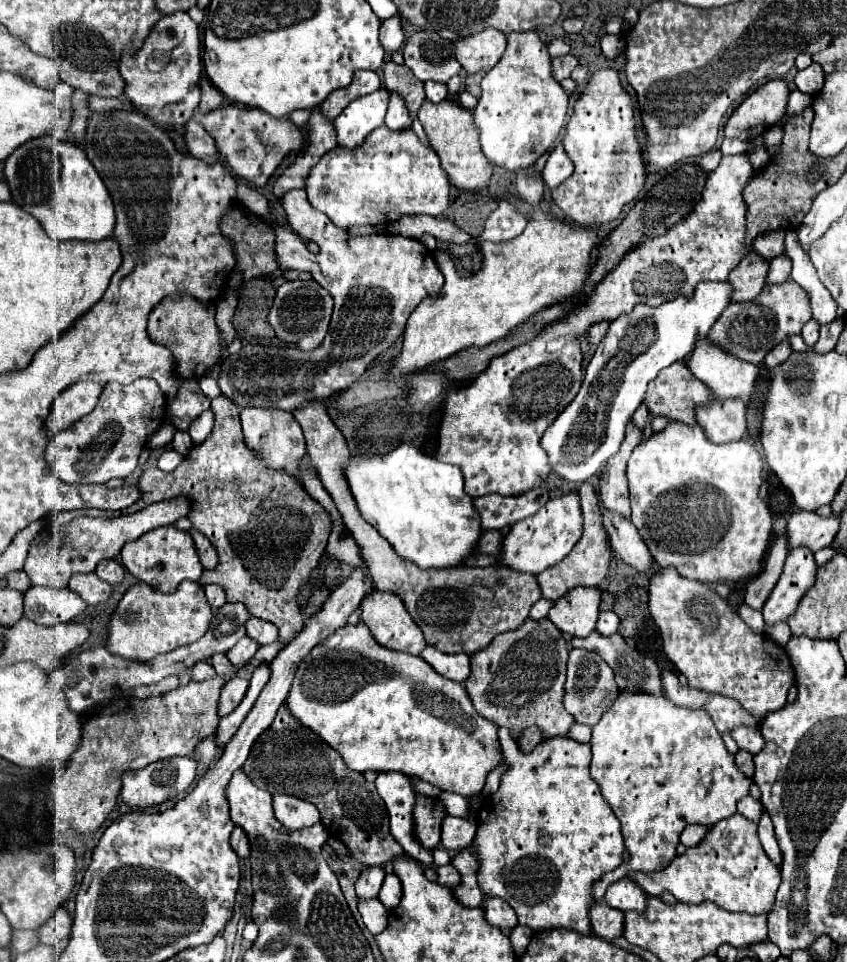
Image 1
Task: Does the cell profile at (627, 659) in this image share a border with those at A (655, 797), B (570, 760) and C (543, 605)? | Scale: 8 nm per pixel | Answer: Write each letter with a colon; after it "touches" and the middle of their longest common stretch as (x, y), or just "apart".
A: touches (642, 691)
B: apart
C: apart

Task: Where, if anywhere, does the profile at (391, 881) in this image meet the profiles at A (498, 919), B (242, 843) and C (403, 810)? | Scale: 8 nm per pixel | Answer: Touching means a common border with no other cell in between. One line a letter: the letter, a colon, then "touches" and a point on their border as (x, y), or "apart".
A: apart
B: apart
C: apart

